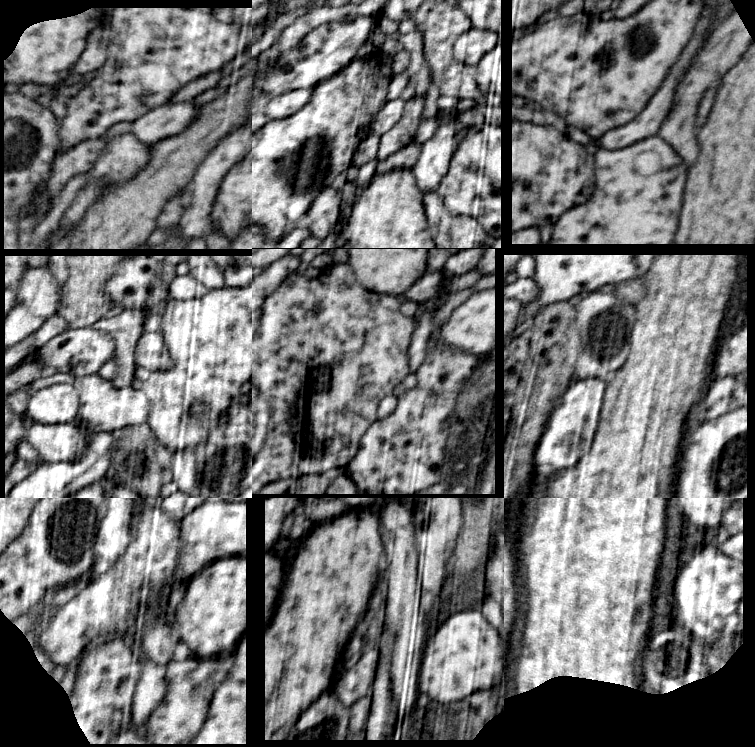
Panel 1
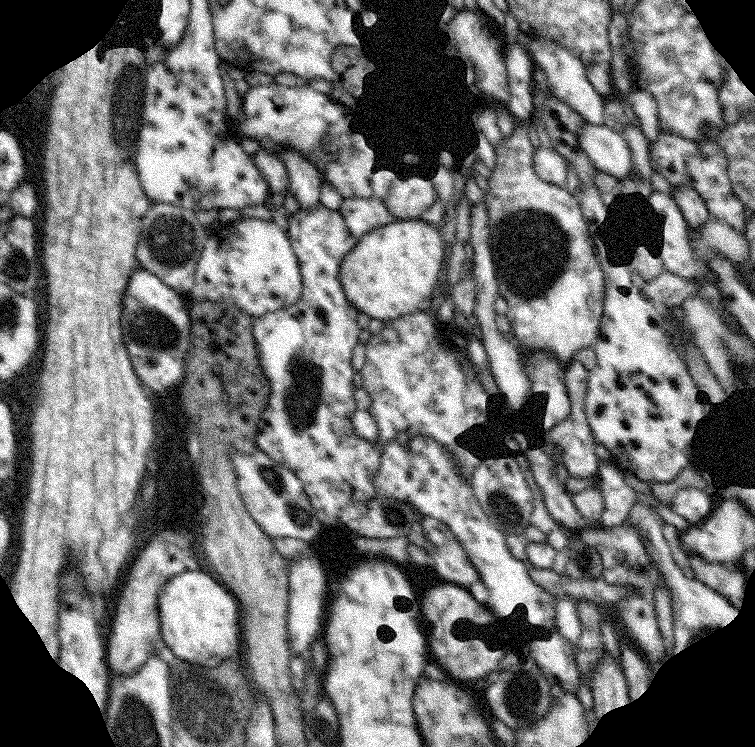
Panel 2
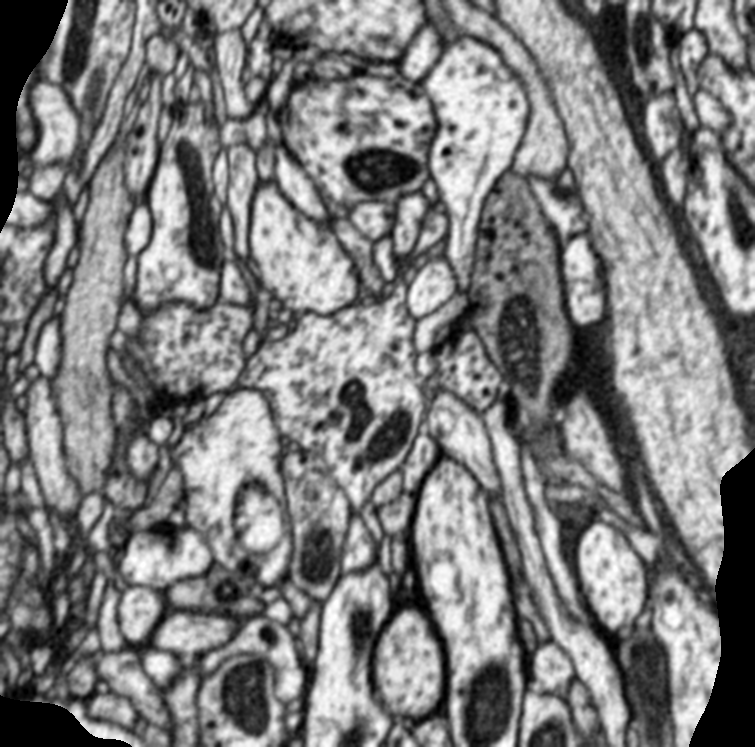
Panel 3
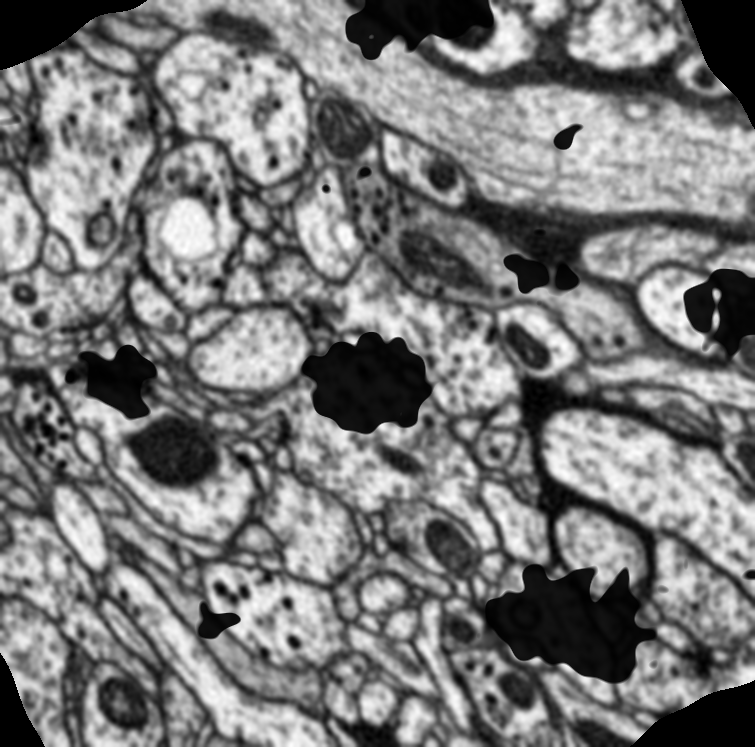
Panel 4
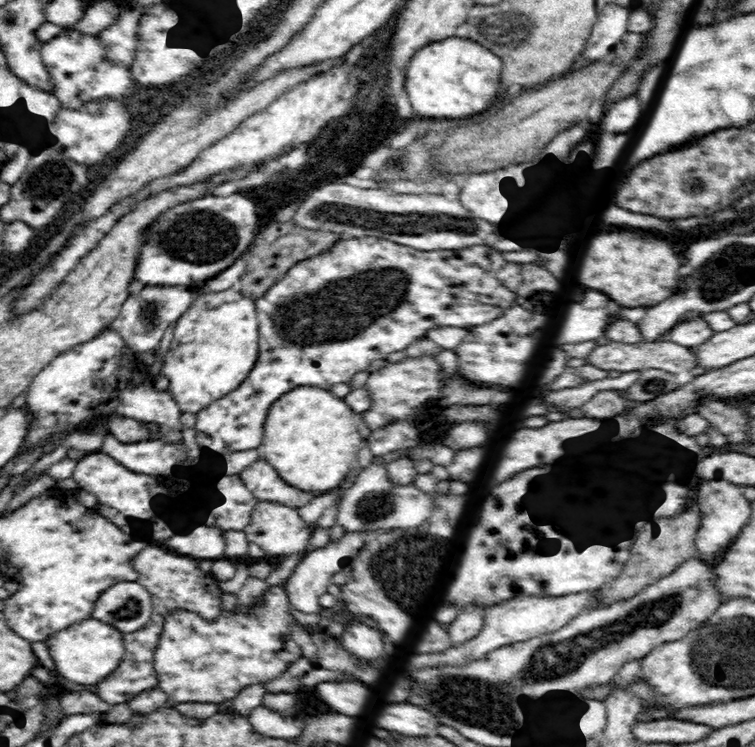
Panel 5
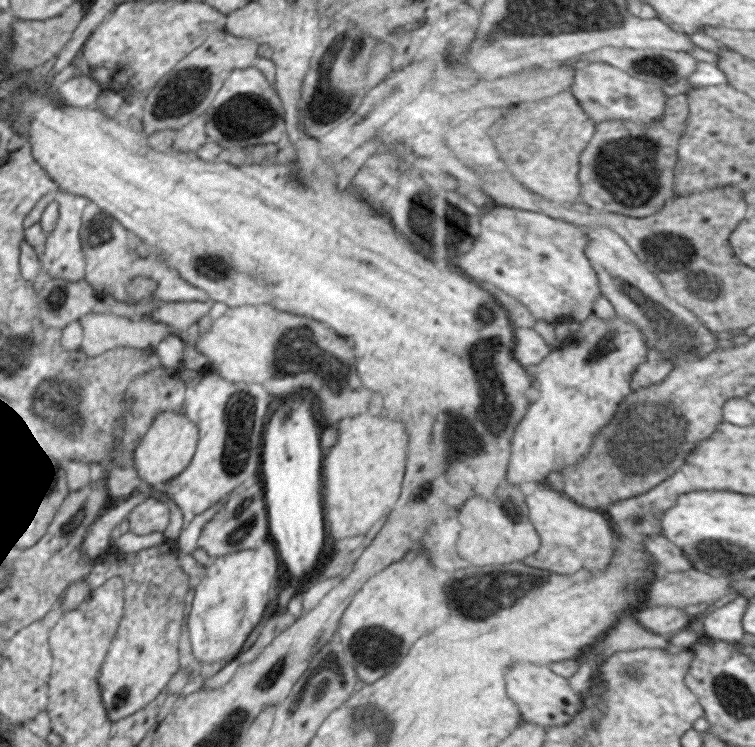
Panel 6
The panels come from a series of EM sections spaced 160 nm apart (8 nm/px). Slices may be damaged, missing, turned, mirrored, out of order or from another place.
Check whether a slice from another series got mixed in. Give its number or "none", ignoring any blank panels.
6

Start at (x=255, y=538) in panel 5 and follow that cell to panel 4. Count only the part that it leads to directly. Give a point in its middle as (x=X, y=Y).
(x=205, y=324)

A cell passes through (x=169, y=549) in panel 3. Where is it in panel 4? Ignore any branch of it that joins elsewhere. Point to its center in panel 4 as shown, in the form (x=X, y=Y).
(x=402, y=624)

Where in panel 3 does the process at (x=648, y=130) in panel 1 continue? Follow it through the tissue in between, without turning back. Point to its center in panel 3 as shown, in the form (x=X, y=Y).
(x=425, y=48)

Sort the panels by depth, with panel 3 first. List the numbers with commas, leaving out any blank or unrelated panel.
3, 1, 4, 2, 5

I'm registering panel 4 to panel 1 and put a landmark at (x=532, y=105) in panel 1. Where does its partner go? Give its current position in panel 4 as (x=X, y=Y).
(x=129, y=213)

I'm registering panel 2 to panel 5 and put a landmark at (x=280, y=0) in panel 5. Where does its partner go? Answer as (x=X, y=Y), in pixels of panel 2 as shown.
(x=14, y=535)

